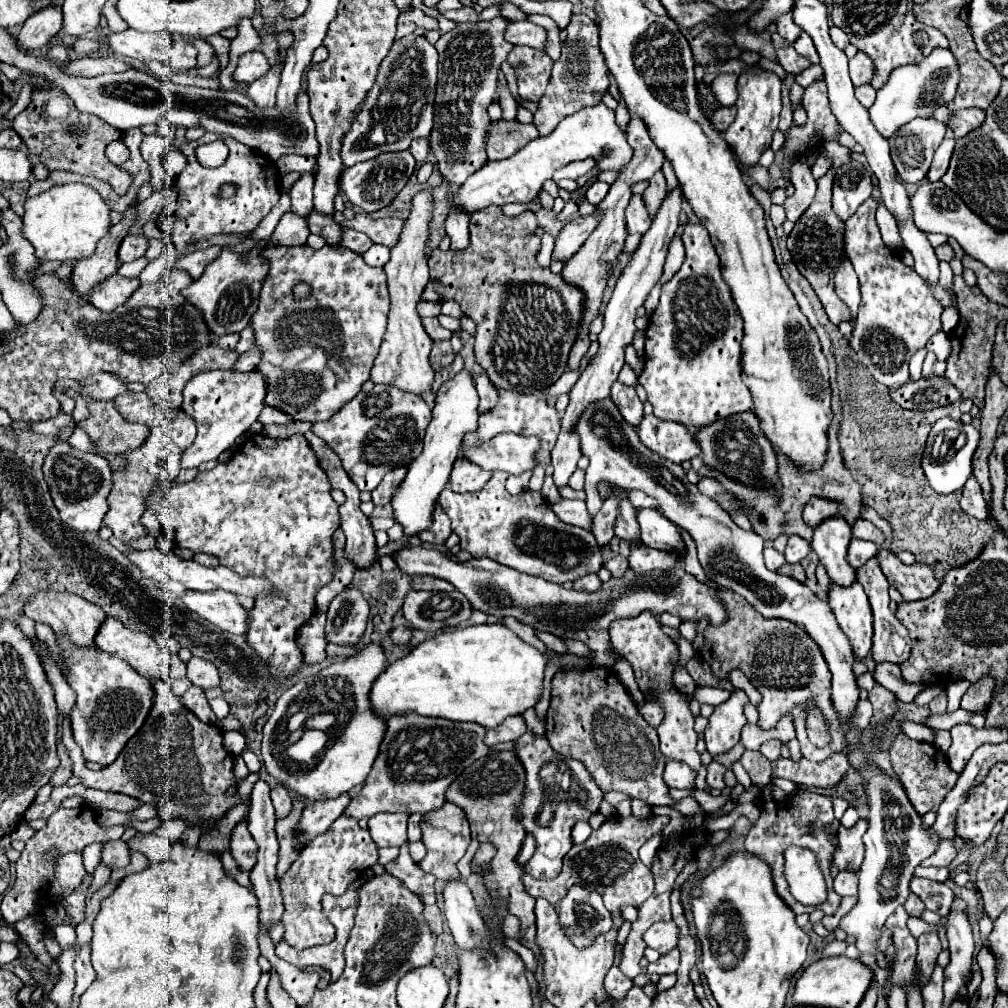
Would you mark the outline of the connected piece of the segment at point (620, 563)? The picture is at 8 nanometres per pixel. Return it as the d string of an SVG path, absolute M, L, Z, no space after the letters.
M616 556L616 558L610 558L608 562L604 562L604 568L612 574L612 576L620 576L624 574L624 570L628 568L628 560L624 556Z

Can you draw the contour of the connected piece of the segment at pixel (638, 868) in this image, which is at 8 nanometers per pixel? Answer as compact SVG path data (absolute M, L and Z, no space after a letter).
M666 816L608 818L596 832L592 832L592 836L584 844L572 846L572 850L564 856L564 868L558 878L534 880L530 874L524 874L522 876L524 890L532 898L544 898L552 906L556 906L564 898L568 888L578 884L578 886L596 890L602 896L604 906L610 912L618 912L622 904L640 906L652 894L654 878L652 878L648 866L644 866L640 862L638 850L648 838L652 838L656 832L660 832L668 822L670 822L670 818L666 818Z

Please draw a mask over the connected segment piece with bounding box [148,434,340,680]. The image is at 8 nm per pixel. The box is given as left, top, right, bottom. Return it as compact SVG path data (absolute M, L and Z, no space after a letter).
M258 434L250 436L226 464L198 472L196 480L190 484L160 486L152 492L152 498L148 498L148 506L164 496L168 498L168 504L160 508L158 518L162 526L174 534L176 546L188 548L194 554L212 554L220 560L220 564L240 576L264 576L276 586L278 592L288 594L288 598L280 598L278 594L272 598L258 598L256 606L250 610L250 630L246 634L252 650L256 650L256 654L268 664L270 674L280 680L294 676L302 664L302 654L296 646L296 632L314 614L314 598L318 590L332 580L332 534L340 526L340 514L330 490L328 476L320 466L316 466L312 448L302 434L294 434L286 440L274 440Z

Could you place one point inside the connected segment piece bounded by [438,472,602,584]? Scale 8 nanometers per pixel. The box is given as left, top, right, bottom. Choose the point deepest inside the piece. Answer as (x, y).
(521, 532)

